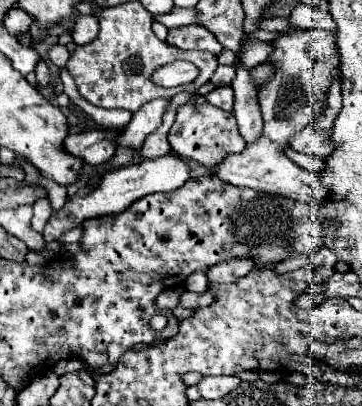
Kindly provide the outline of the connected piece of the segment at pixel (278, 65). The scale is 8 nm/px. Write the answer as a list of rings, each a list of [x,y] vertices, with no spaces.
[[[287,29],[273,43],[273,51],[267,63],[273,63],[273,77],[259,91],[259,105],[263,111],[263,137],[247,145],[241,155],[231,155],[217,169],[217,177],[235,187],[249,187],[263,193],[283,195],[299,203],[309,203],[313,207],[325,201],[325,187],[315,173],[301,169],[301,165],[289,161],[285,149],[289,147],[289,139],[303,131],[311,121],[321,117],[327,111],[327,93],[333,81],[337,81],[341,55],[335,43],[335,33],[321,29]]]

